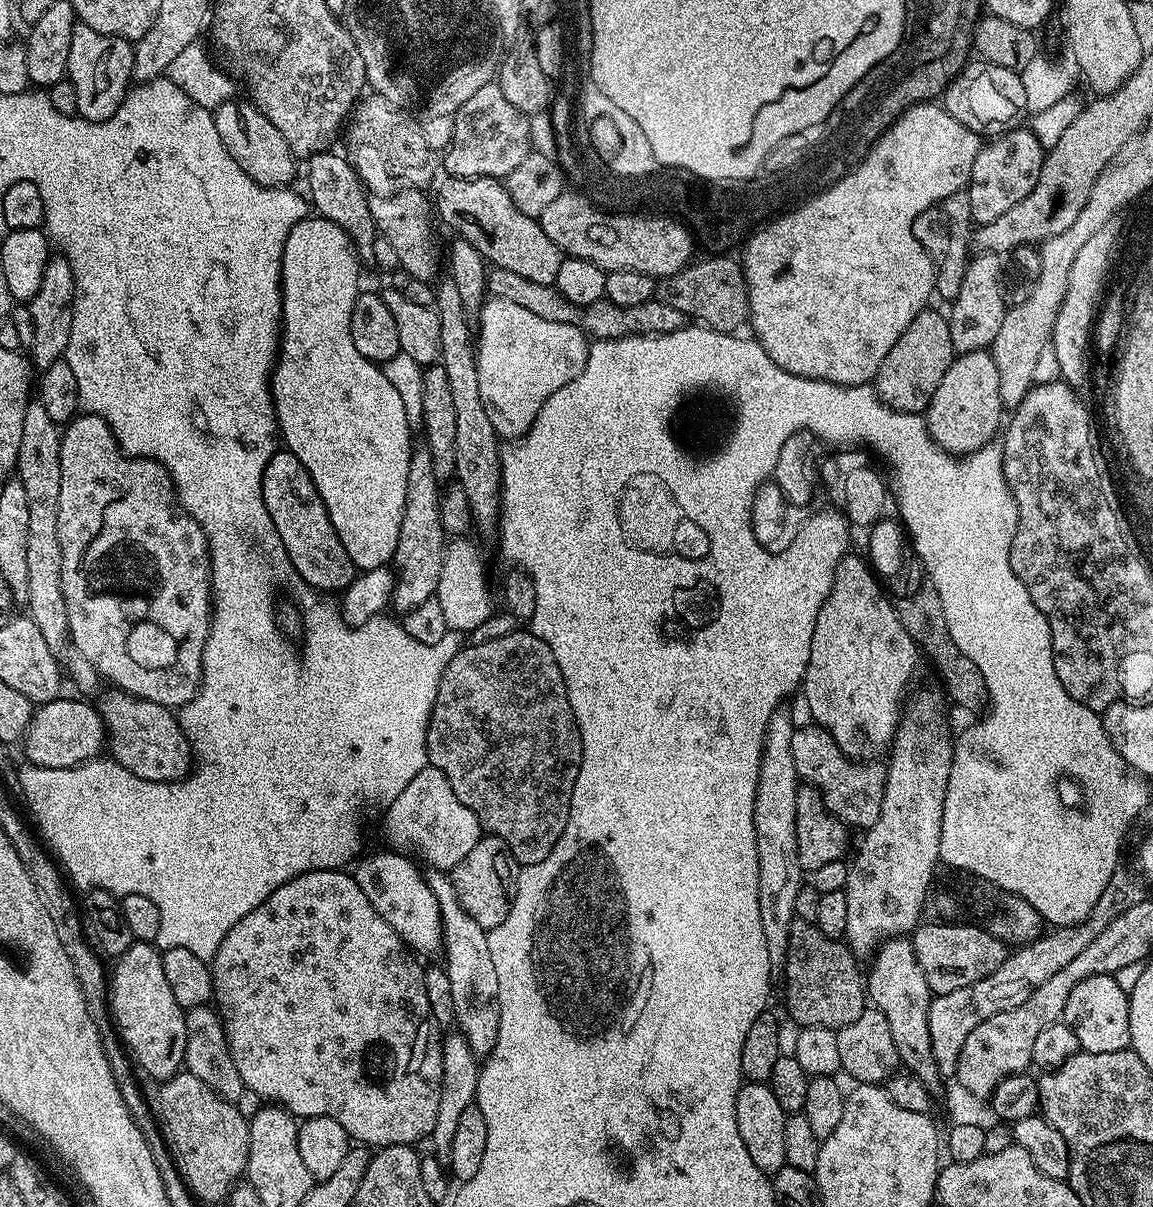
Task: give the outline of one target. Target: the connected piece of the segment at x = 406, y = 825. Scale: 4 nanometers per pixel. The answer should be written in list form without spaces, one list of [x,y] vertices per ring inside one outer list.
[[[431,766],[414,774],[410,786],[387,805],[385,812],[388,812],[384,816],[385,830],[398,843],[421,852],[437,872],[451,873],[482,839],[482,829],[474,810],[458,802],[458,794],[454,794],[450,782],[446,782],[446,774]]]

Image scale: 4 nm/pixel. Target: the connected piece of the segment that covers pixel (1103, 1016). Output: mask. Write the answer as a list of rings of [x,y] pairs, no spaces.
[[[1091,976],[1074,990],[1070,990],[1070,998],[1066,998],[1063,1023],[1074,1030],[1081,1049],[1094,1054],[1117,1052],[1130,1044],[1130,1006],[1128,993],[1118,986],[1115,976]]]

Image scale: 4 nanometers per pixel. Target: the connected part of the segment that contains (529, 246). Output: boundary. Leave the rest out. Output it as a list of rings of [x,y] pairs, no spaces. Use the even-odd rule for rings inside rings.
[[[489,174],[457,176],[445,181],[436,196],[436,204],[434,200],[434,208],[453,228],[453,233],[471,242],[489,265],[514,270],[514,274],[522,274],[522,278],[530,278],[539,284],[555,285],[562,259],[560,247],[546,236],[546,230],[542,230],[533,213],[524,212],[516,205],[503,179]]]

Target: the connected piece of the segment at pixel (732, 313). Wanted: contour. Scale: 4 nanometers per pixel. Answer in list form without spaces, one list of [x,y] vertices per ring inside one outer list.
[[[728,254],[709,256],[709,260],[697,259],[680,272],[663,277],[655,285],[654,296],[662,303],[674,306],[674,310],[682,310],[685,318],[697,316],[701,325],[732,334],[743,324],[745,327],[748,320],[748,287],[744,281],[744,270]]]

